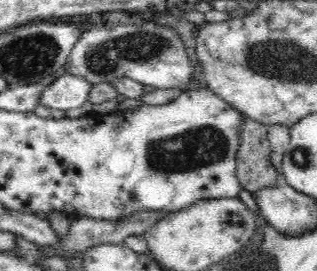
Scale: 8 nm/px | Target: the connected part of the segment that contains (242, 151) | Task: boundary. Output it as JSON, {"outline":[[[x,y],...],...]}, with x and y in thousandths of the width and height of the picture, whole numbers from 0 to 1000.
{"outline":[[[770,424],[757,546],[744,568],[744,627],[760,694],[782,701],[789,716],[886,668],[877,631],[852,601],[852,561],[842,461]]]}

